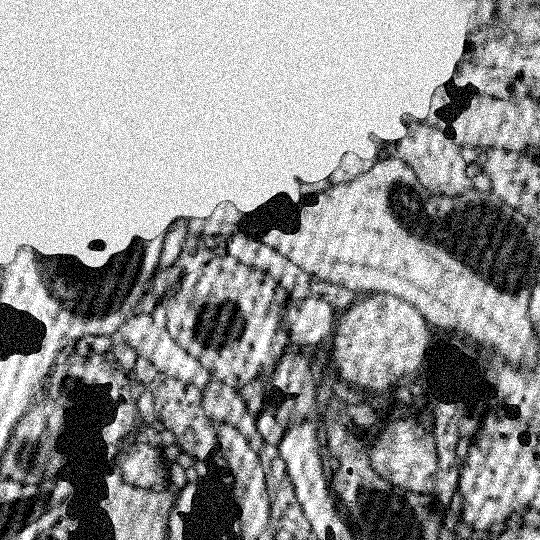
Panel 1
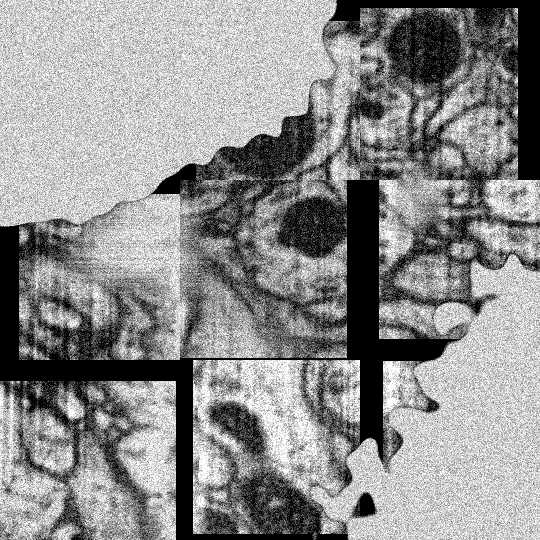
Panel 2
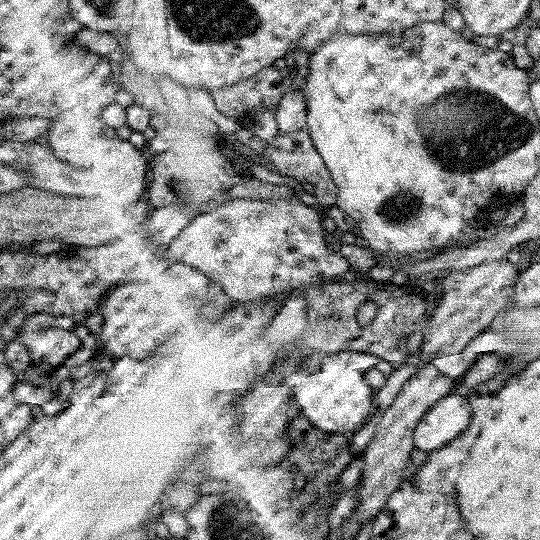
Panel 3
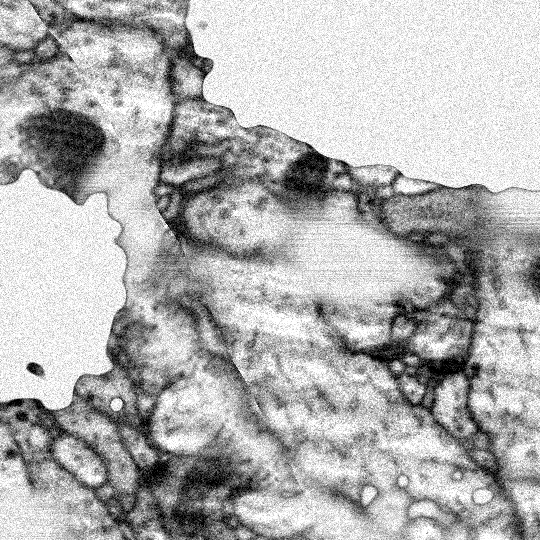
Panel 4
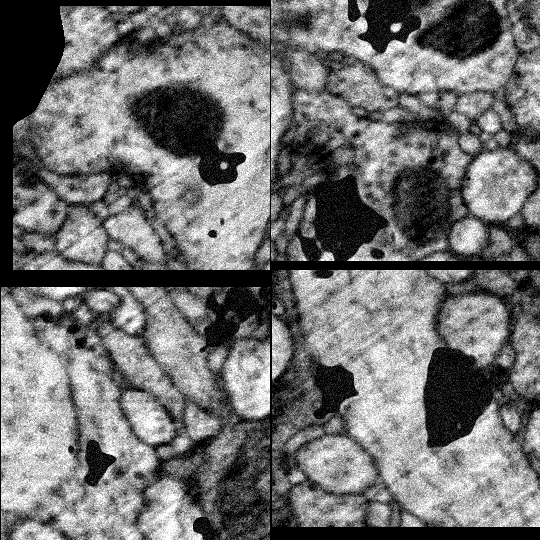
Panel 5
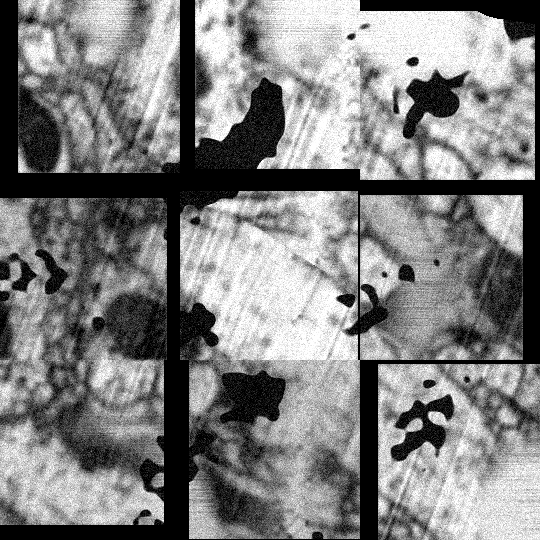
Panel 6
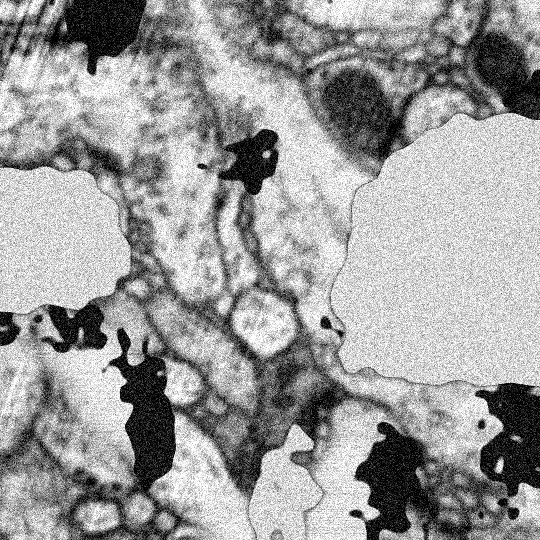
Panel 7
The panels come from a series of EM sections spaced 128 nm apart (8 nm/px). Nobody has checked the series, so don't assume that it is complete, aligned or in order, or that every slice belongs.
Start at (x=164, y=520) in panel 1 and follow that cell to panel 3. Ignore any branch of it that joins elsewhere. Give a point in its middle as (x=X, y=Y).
(x=145, y=90)

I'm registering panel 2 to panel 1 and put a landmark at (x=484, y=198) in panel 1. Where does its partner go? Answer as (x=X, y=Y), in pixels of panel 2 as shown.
(x=222, y=497)

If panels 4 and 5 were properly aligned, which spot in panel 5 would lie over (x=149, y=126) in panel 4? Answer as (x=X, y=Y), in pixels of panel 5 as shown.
(x=280, y=124)

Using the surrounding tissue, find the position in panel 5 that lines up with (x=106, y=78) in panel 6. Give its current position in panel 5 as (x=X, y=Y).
(x=210, y=41)

